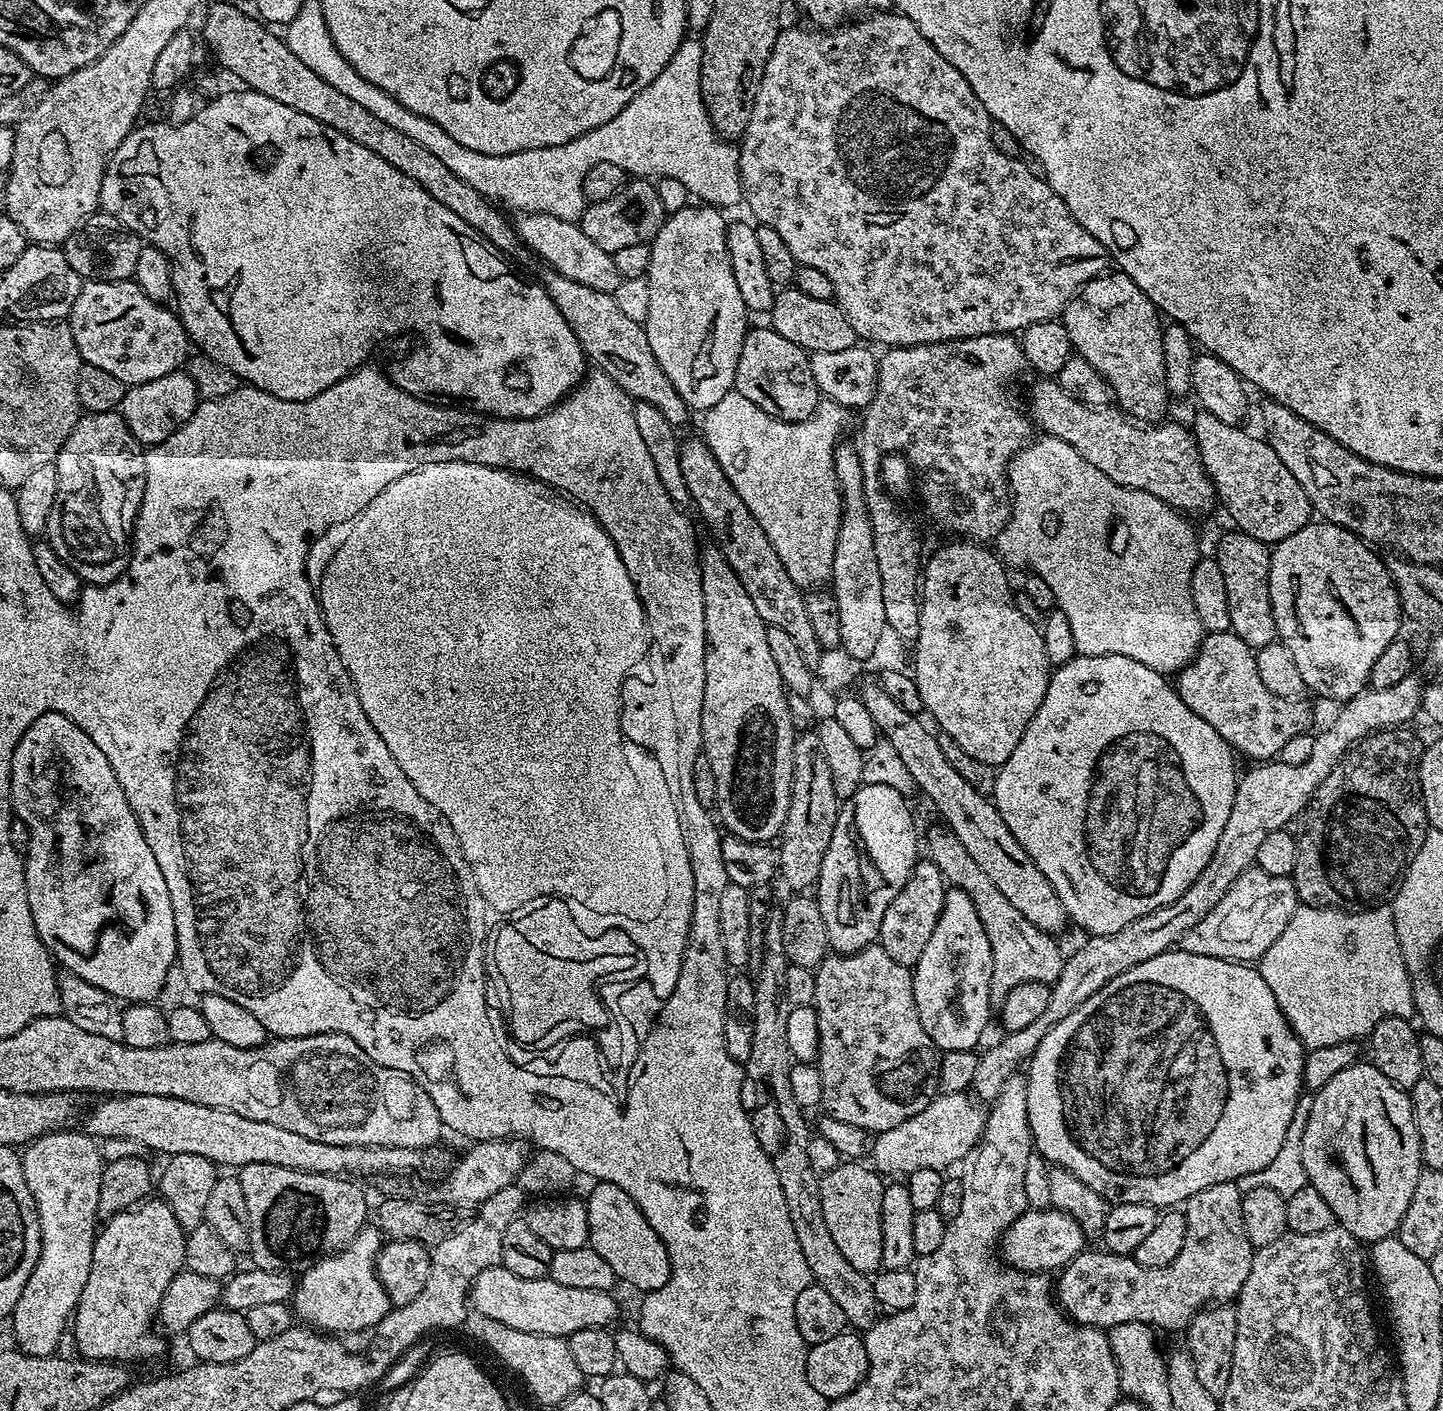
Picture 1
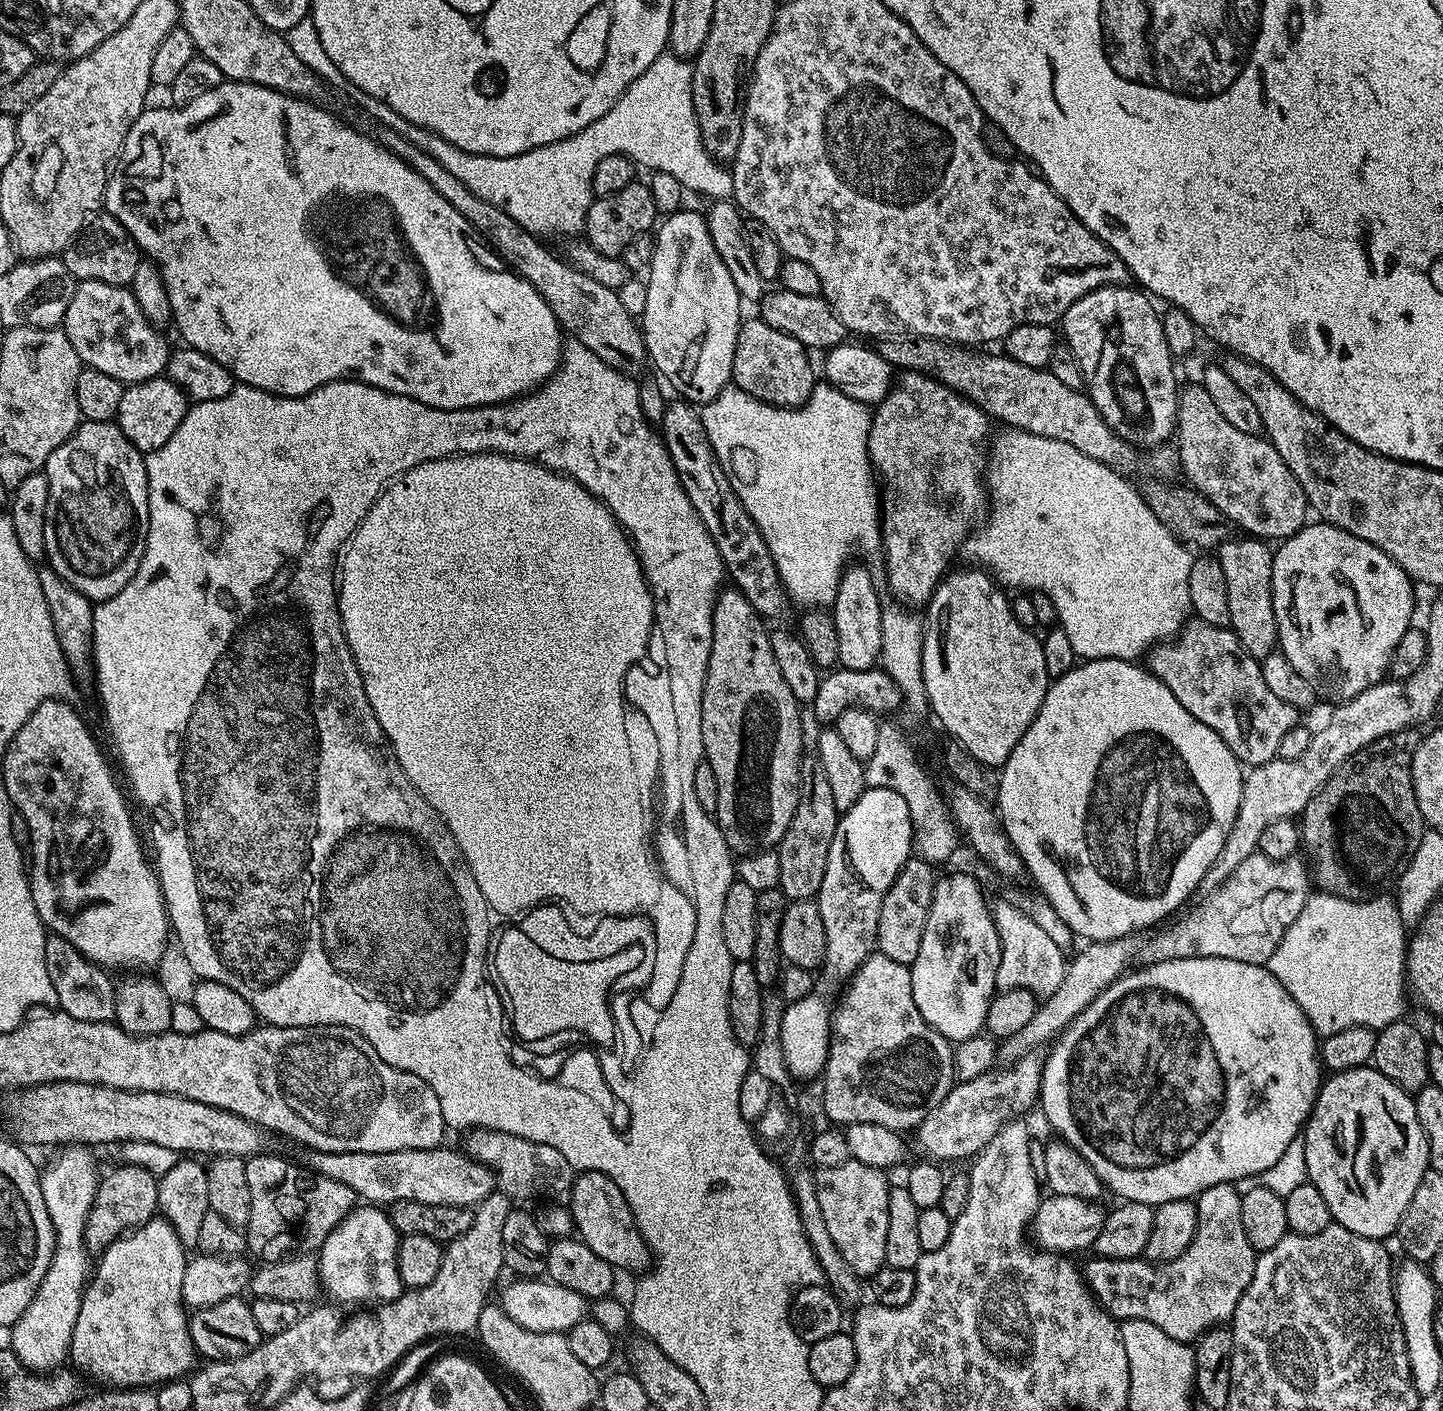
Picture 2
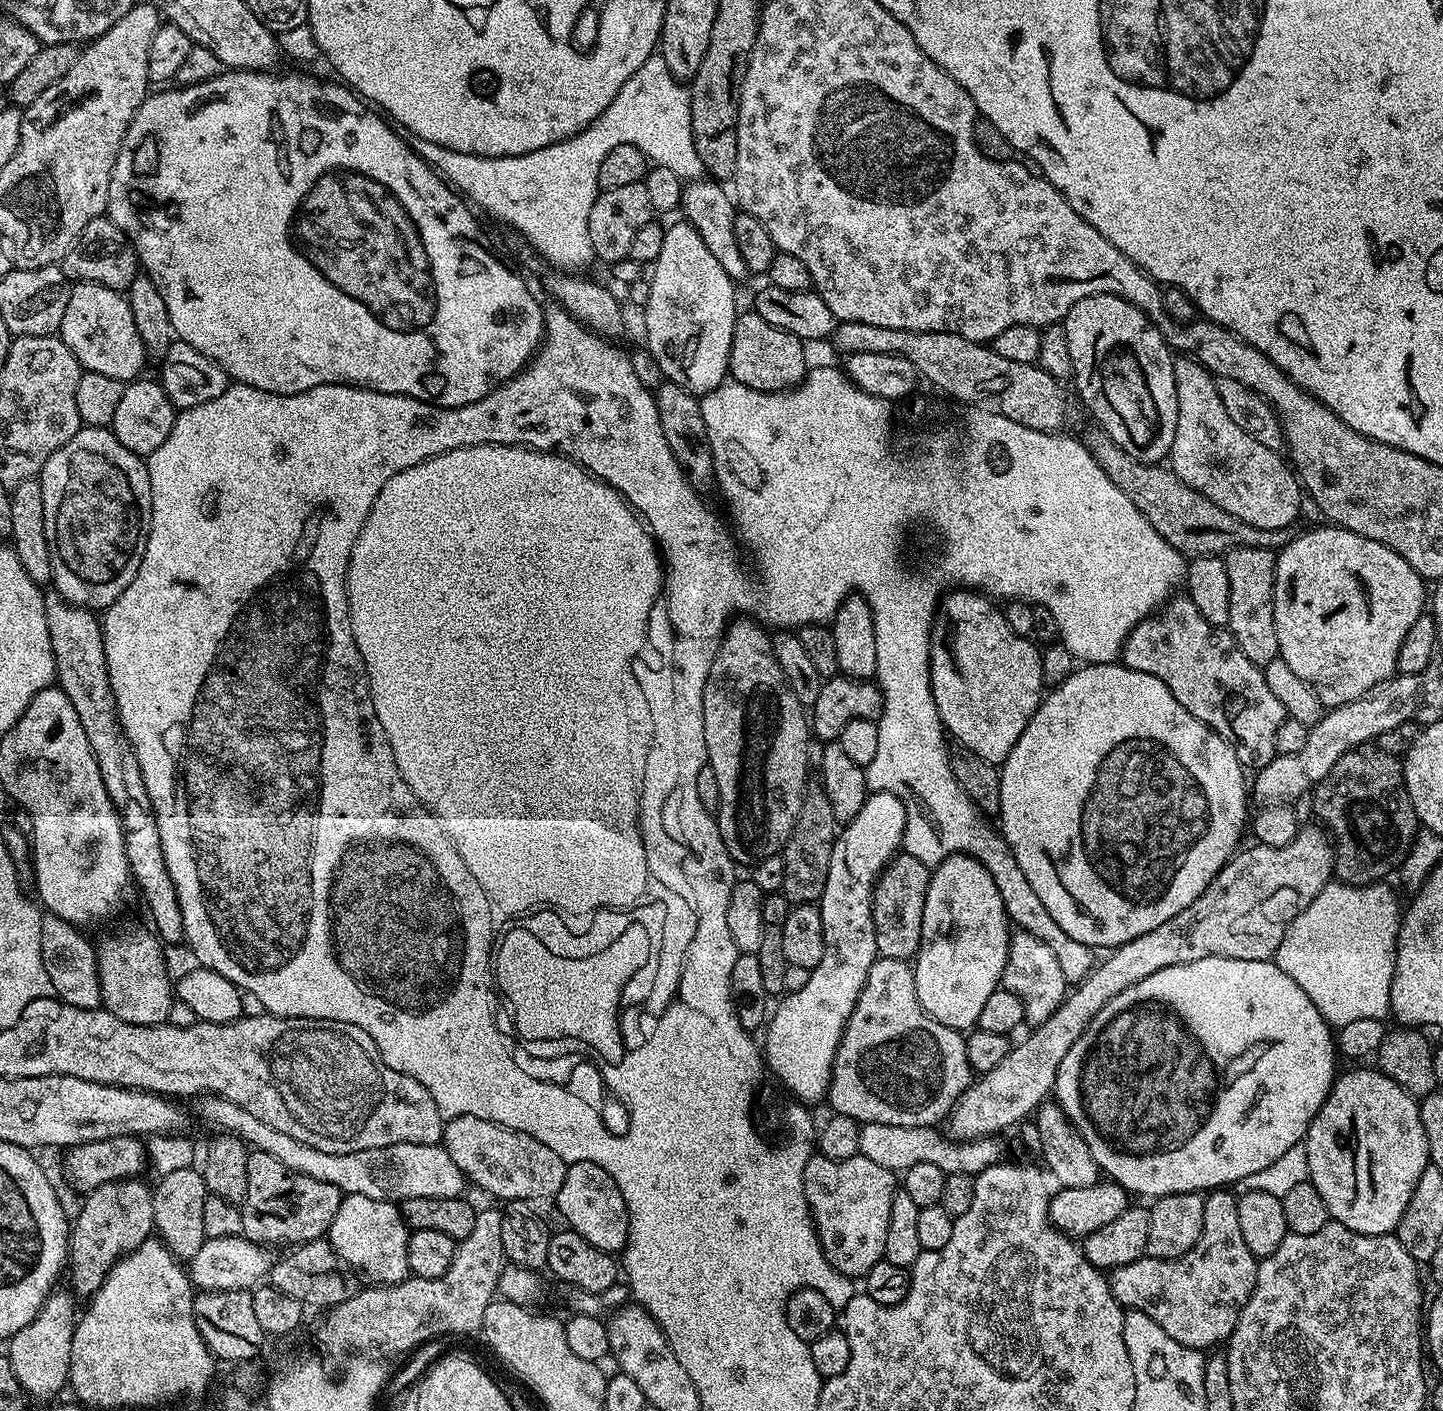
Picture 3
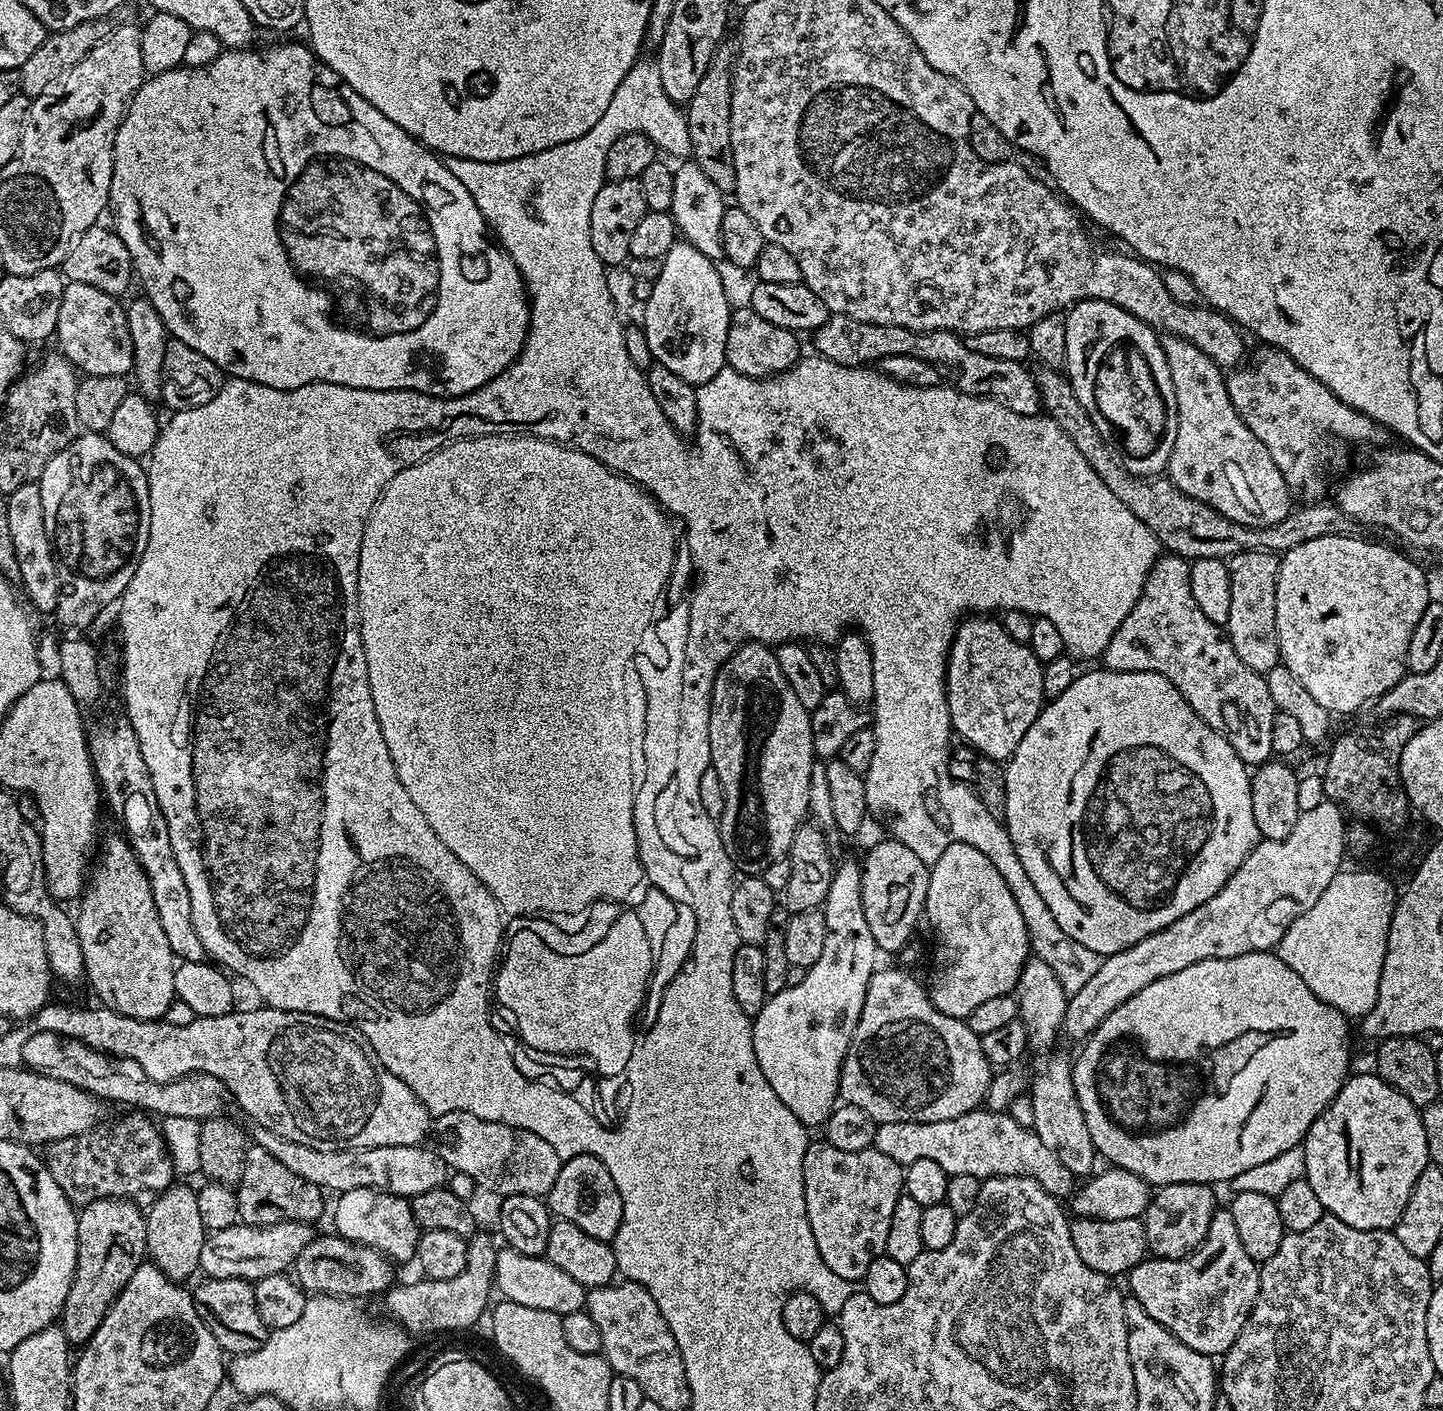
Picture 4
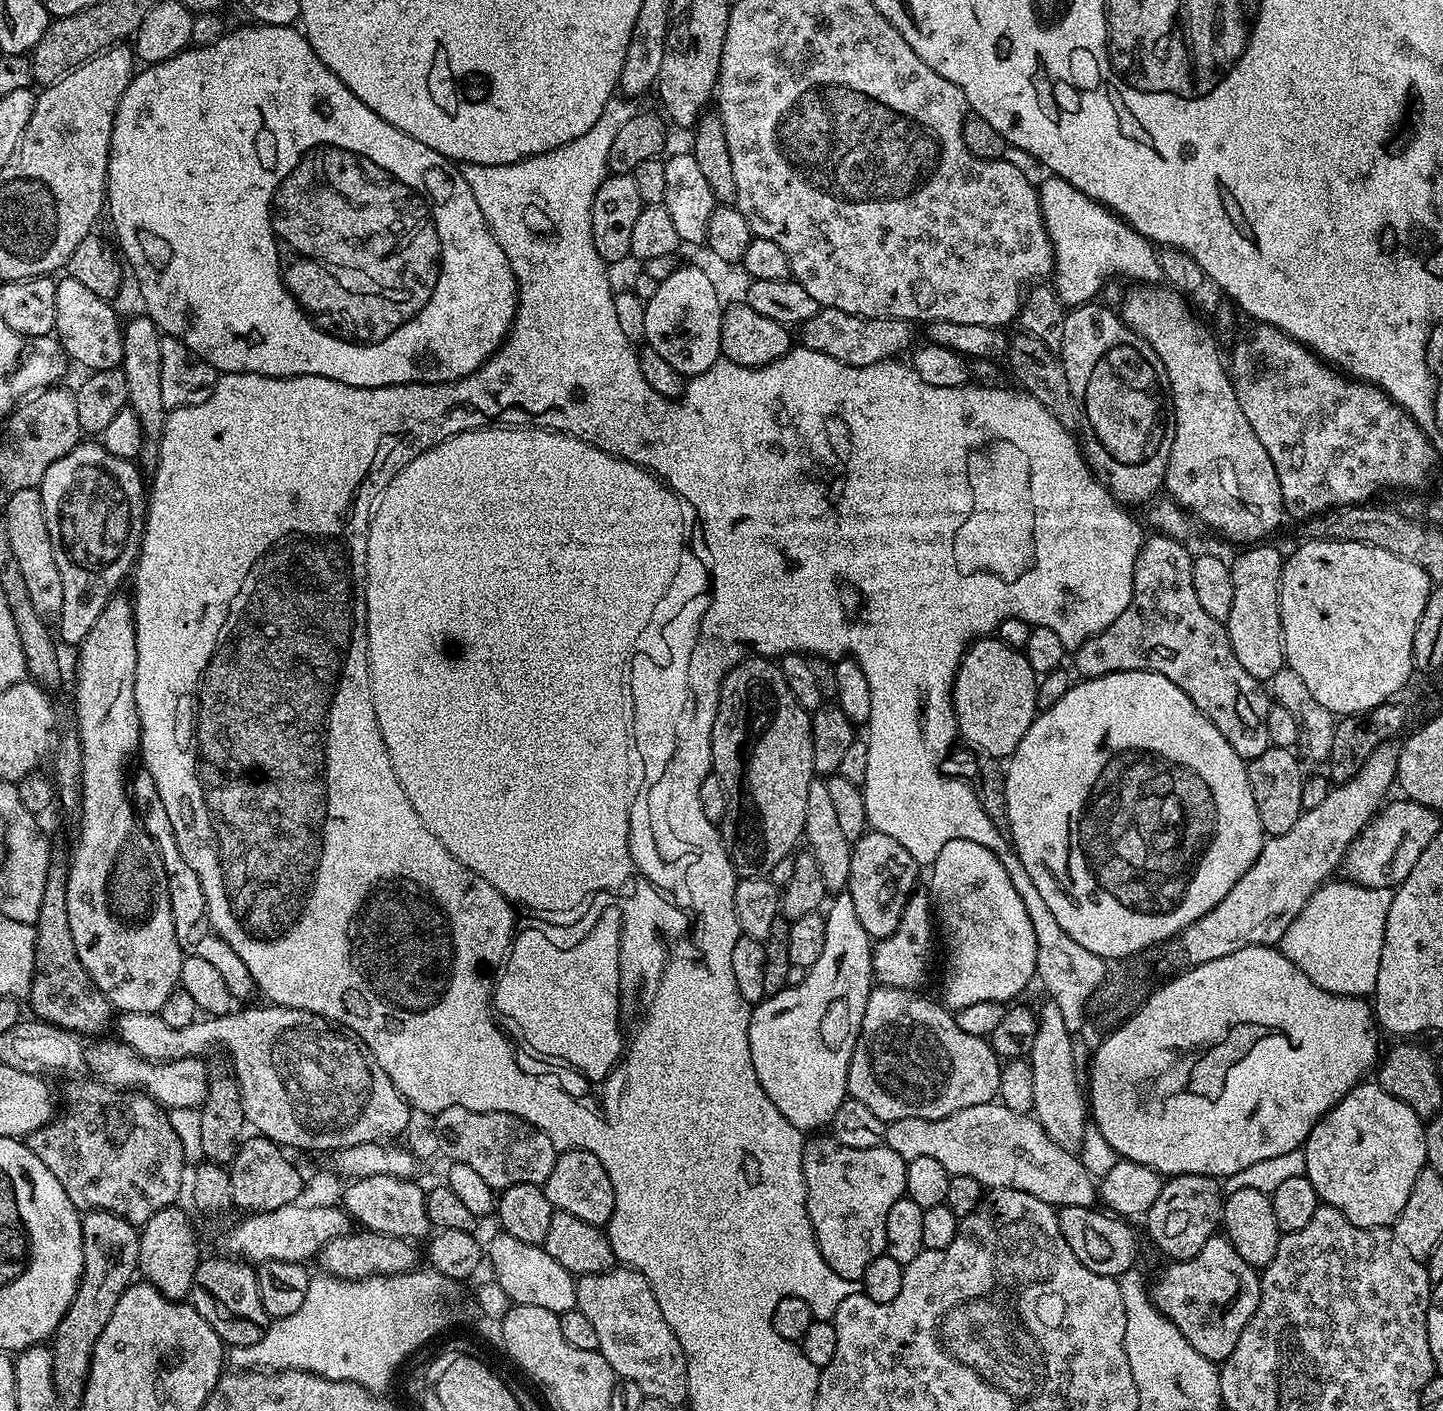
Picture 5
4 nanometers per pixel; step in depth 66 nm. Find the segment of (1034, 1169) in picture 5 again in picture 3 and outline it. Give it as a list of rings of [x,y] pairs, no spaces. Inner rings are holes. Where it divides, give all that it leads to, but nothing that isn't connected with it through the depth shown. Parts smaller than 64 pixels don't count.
[[[882,1122],[865,1124],[860,1130],[860,1155],[886,1166],[886,1170],[902,1174],[918,1162],[930,1162],[944,1173],[961,1172],[975,1177],[992,1164],[1001,1163],[999,1139],[992,1136],[978,1137],[976,1140],[958,1140],[940,1133],[939,1127],[919,1128],[918,1126],[886,1126]]]

